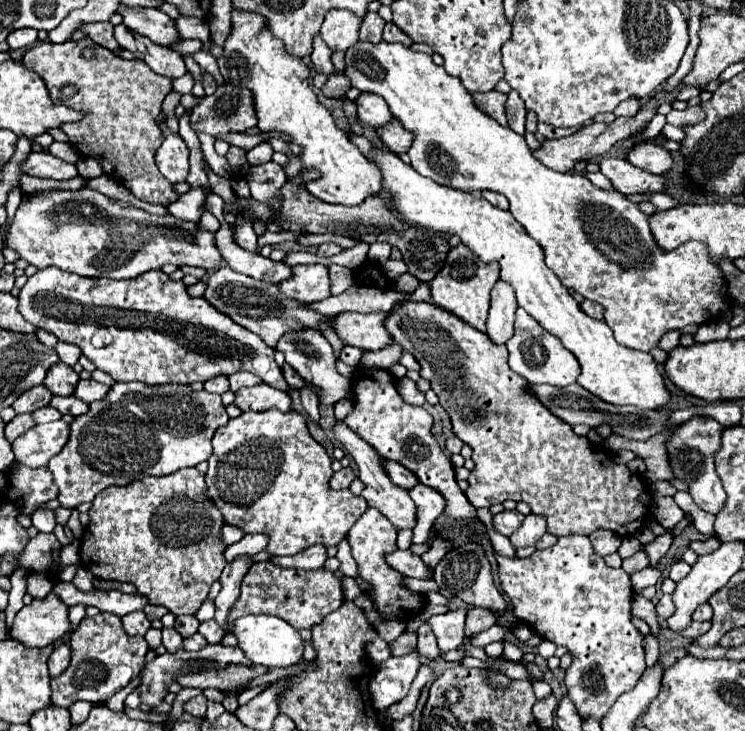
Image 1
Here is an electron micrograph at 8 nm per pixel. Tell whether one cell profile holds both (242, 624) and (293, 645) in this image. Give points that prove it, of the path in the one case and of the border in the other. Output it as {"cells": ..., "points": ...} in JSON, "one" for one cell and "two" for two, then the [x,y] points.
{"cells":"one","points":[[252,629]]}

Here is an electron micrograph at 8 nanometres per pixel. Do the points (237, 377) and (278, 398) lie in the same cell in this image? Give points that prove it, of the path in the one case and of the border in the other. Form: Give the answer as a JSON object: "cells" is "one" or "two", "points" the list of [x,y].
{"cells":"two","points":[[235,393],[237,391],[240,391],[241,389],[244,389],[245,387],[257,386],[258,384],[263,383]]}

